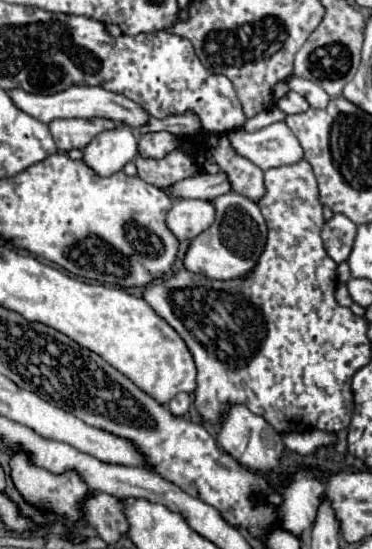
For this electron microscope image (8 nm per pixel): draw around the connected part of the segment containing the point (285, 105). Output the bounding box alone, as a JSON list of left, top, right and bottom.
[278,91,310,113]

